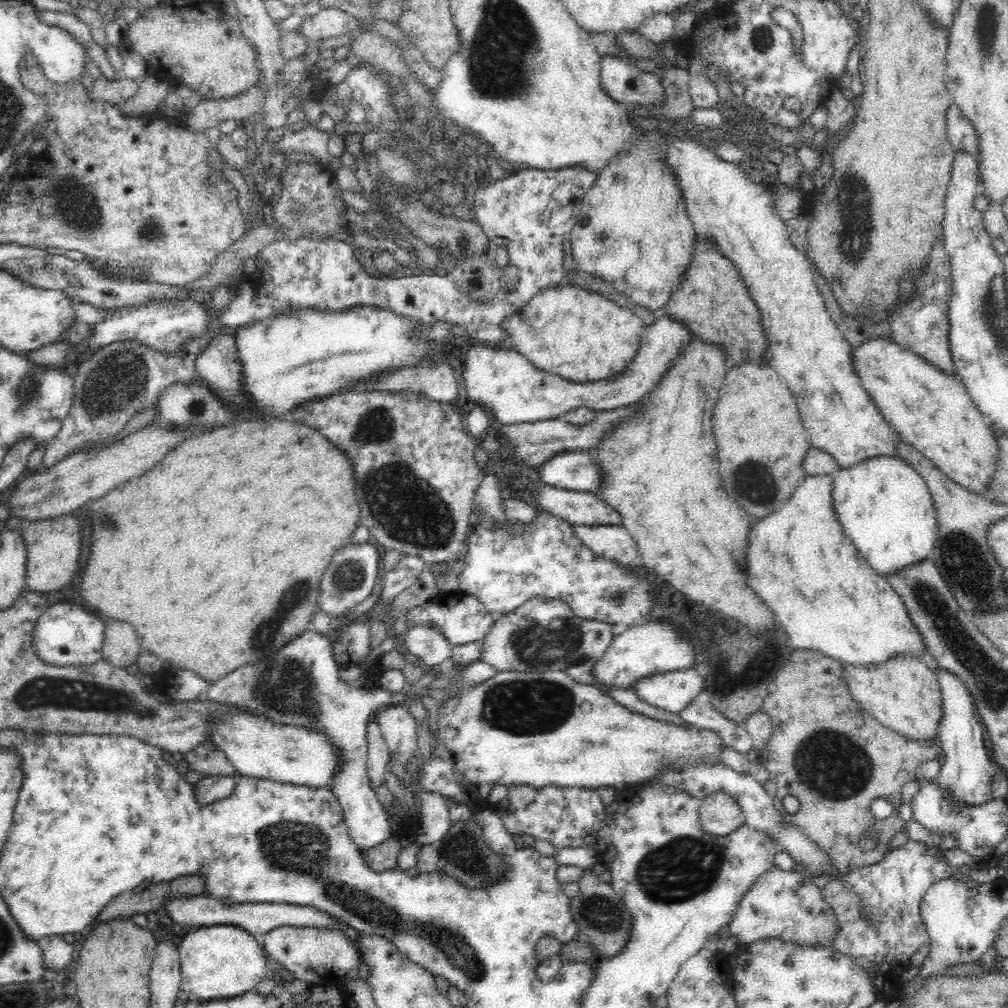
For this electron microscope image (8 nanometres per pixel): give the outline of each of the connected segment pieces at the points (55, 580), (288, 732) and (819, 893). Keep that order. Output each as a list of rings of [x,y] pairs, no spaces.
[[[75,515],[28,521],[20,531],[24,539],[25,588],[35,593],[48,594],[66,586],[78,570],[80,556],[80,524]]]
[[[234,714],[214,722],[210,741],[226,754],[238,775],[282,784],[332,790],[334,777],[343,765],[339,750],[329,741],[327,734],[249,714]]]
[[[772,867],[751,886],[729,925],[728,929],[740,946],[766,939],[780,939],[798,946],[814,949],[828,947],[833,950],[831,942],[842,930],[835,910],[824,898],[823,884],[819,880],[809,878],[804,872],[784,871],[778,867]]]

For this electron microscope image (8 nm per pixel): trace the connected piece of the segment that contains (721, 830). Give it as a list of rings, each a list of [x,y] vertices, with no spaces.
[[[715,791],[701,800],[699,821],[708,834],[724,836],[743,826],[745,815],[734,798],[724,791]]]

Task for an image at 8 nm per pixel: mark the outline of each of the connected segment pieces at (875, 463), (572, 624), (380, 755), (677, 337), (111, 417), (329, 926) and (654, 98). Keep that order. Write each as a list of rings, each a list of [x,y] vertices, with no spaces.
[[[881,455],[841,469],[833,490],[835,515],[868,564],[880,575],[920,562],[934,548],[937,514],[926,481],[898,456]]]
[[[534,596],[516,610],[495,616],[490,630],[481,641],[481,656],[478,662],[494,667],[497,674],[564,672],[575,682],[599,688],[631,712],[666,723],[686,724],[679,716],[641,701],[633,690],[608,687],[596,679],[594,670],[606,654],[611,638],[612,625],[578,618],[561,600]]]
[[[369,722],[365,737],[368,741],[366,774],[370,780],[371,788],[375,792],[382,784],[385,784],[384,774],[387,771],[390,752],[378,724]]]
[[[670,317],[656,319],[645,327],[632,362],[620,374],[596,382],[572,382],[538,370],[526,357],[512,348],[471,345],[462,354],[461,374],[466,382],[467,400],[480,406],[490,420],[498,424],[520,424],[562,418],[580,407],[594,412],[629,407],[645,398],[668,370],[668,362],[680,354],[680,346],[688,342],[691,332]]]
[[[225,324],[221,329],[208,329],[208,332],[184,343],[175,355],[166,356],[136,341],[115,342],[93,353],[77,366],[68,416],[57,437],[44,446],[46,454],[42,468],[52,468],[57,462],[92,445],[100,447],[106,438],[115,437],[121,432],[138,412],[156,404],[163,390],[170,385],[199,381],[195,360],[208,348],[212,339],[225,331],[232,329]]]
[[[180,896],[178,898],[168,898],[160,904],[159,911],[166,913],[174,924],[187,927],[188,929],[199,929],[210,925],[234,925],[254,937],[261,938],[279,926],[293,926],[296,928],[316,928],[317,930],[336,930],[341,932],[358,951],[359,956],[362,946],[359,946],[359,936],[362,936],[356,929],[344,924],[341,920],[322,912],[314,907],[296,906],[284,903],[244,903],[238,904],[233,901],[216,898],[214,896]]]
[[[616,54],[600,56],[599,77],[604,93],[623,105],[658,104],[666,98],[659,74],[640,71],[634,63],[624,63]]]

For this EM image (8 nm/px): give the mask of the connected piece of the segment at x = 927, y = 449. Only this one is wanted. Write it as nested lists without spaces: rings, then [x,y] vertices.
[[[868,338],[851,346],[852,369],[860,379],[860,385],[868,393],[868,398],[880,411],[888,426],[896,431],[901,439],[934,463],[944,474],[966,490],[980,495],[986,492],[986,486],[992,478],[996,466],[996,434],[987,418],[976,408],[971,396],[956,375],[944,374],[944,371],[918,356],[916,352],[902,347],[890,338]]]

